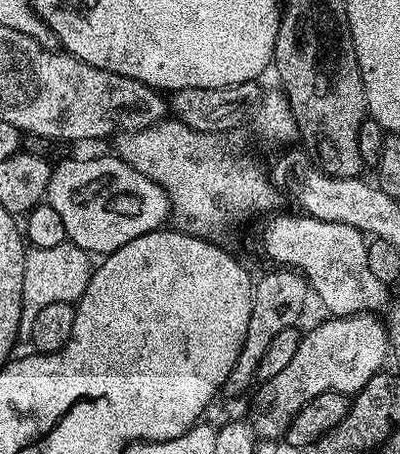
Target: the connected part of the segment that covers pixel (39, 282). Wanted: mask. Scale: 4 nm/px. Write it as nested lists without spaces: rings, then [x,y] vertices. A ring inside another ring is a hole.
[[[67,240],[56,248],[31,249],[24,264],[24,296],[22,297],[22,319],[18,329],[19,343],[29,343],[32,336],[32,320],[40,308],[61,302],[77,303],[88,288],[92,273],[91,255]]]

